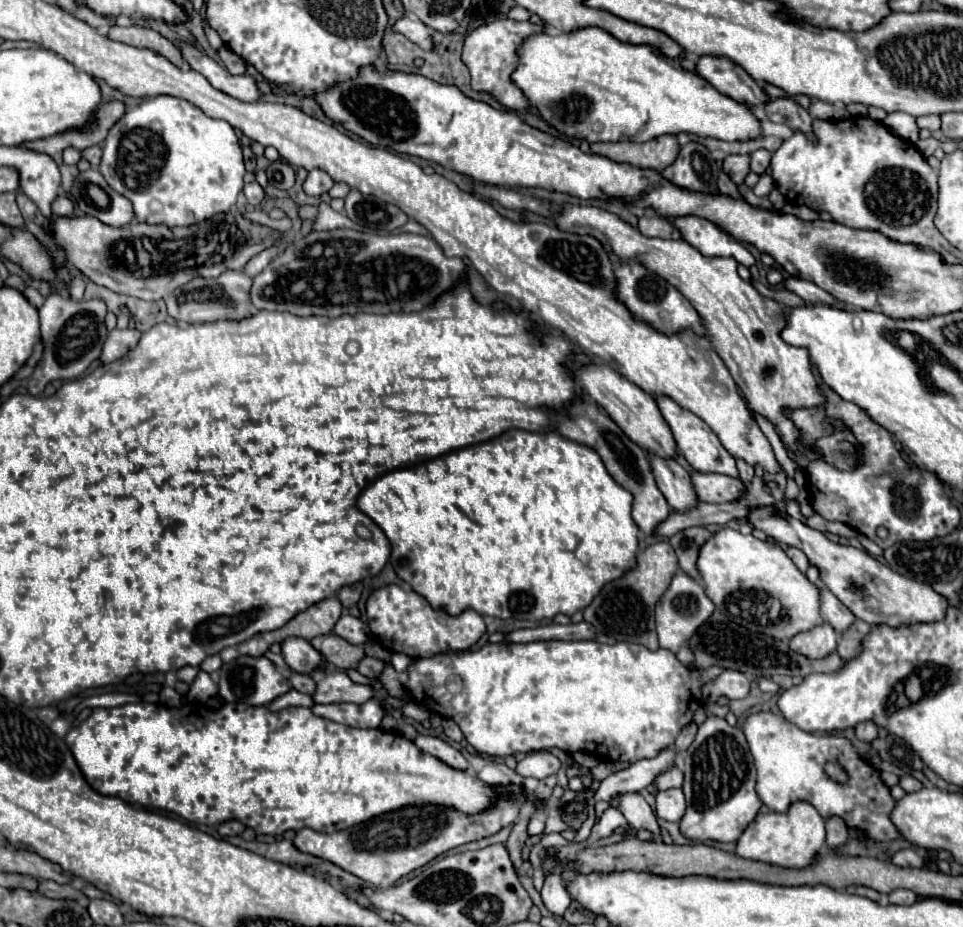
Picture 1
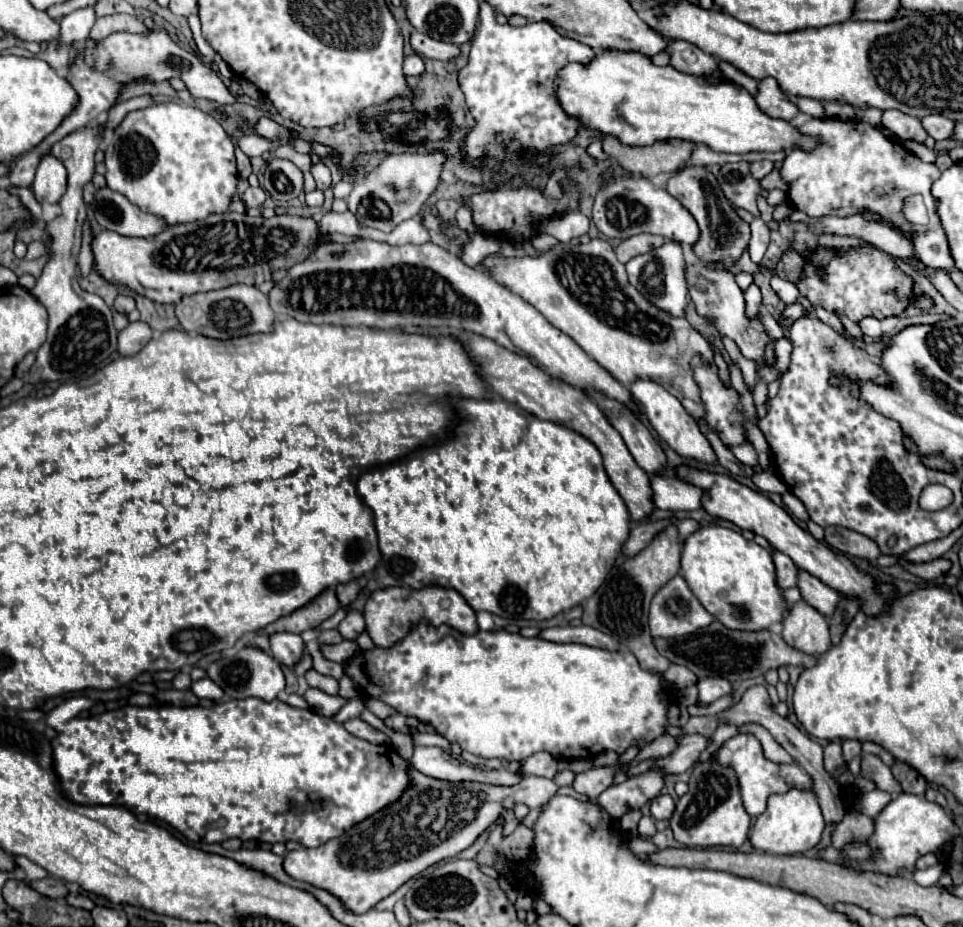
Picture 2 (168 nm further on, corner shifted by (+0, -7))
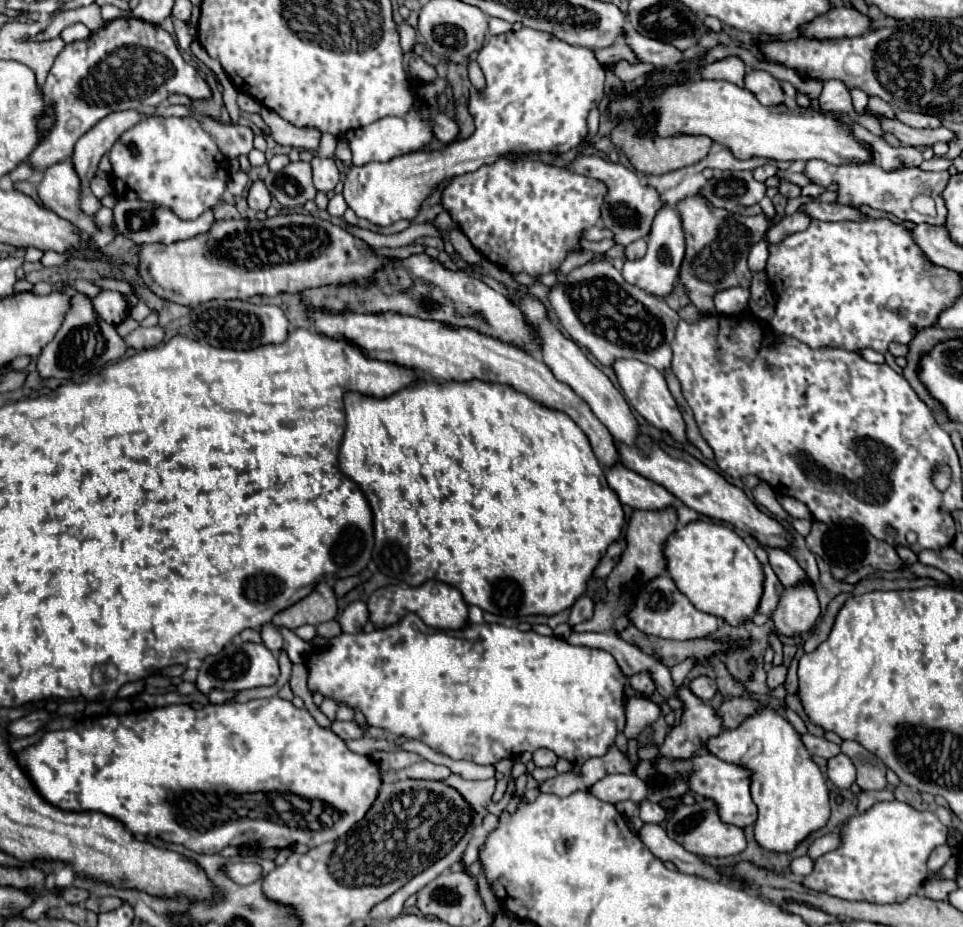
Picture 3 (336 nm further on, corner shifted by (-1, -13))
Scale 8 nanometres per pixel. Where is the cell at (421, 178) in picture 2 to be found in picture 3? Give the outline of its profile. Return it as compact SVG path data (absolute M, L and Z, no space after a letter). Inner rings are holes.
M521 28L519 32L491 36L481 48L477 62L487 78L487 88L483 92L473 92L469 100L469 112L475 120L475 134L467 140L443 146L437 152L413 152L407 156L393 158L389 162L369 162L361 168L353 166L343 182L343 198L347 206L357 214L357 218L383 228L391 226L397 220L411 220L417 216L423 200L443 180L451 180L453 176L473 172L505 154L535 152L559 156L579 146L587 138L587 114L591 106L595 108L603 100L605 86L605 68L595 60L589 48L571 46L547 32Z

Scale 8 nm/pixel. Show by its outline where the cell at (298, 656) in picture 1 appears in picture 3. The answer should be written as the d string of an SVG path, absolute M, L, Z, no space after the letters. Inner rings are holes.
M269 622L269 624L265 624L265 626L261 628L261 638L265 640L263 644L265 644L271 652L279 652L279 650L283 648L283 644L285 644L285 640L283 640L283 636L281 636L279 628L277 628L277 626L273 626L271 622Z

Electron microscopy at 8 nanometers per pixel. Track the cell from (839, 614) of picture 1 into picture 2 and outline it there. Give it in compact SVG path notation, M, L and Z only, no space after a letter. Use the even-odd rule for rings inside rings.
M800 570L800 578L798 578L798 588L802 592L802 600L808 602L812 608L816 608L822 616L832 618L834 612L838 610L840 604L840 596L836 590L828 588L826 584L822 584L818 578L814 578L812 574Z

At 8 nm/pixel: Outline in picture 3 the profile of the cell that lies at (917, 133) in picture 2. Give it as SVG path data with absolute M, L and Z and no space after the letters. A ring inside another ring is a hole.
M871 96L869 98L869 106L871 106L871 112L873 114L883 114L883 116L895 116L893 108L889 108L889 104L877 96Z

